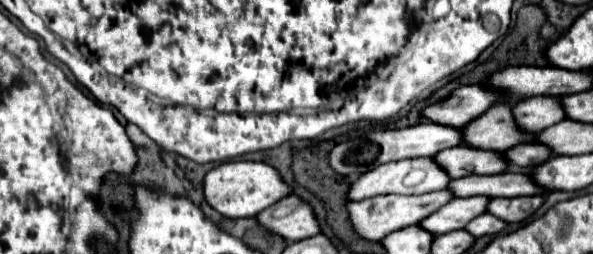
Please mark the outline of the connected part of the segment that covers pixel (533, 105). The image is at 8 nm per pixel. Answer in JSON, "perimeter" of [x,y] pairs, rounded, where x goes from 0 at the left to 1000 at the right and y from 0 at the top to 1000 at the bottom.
{"perimeter":[[[894,382],[870,406],[863,421],[863,445],[874,500],[890,524],[911,524],[921,500],[951,469],[951,429],[944,429],[944,382]]]}

